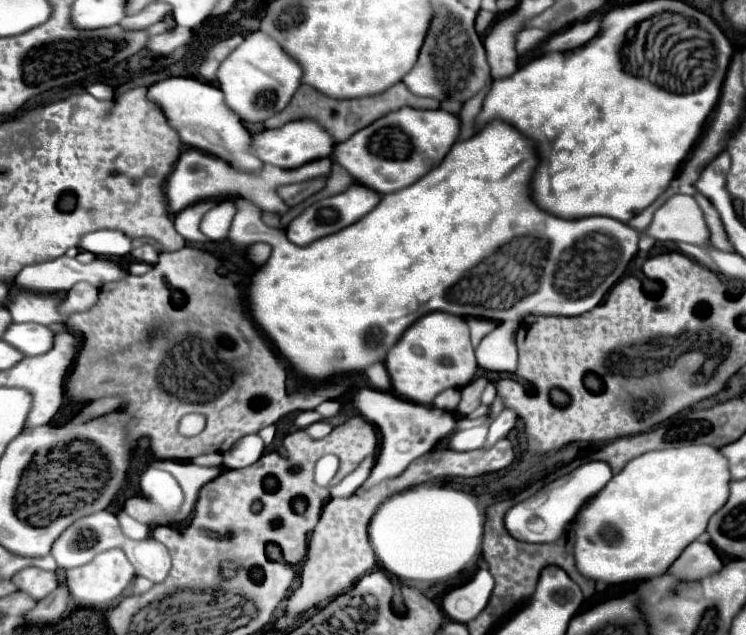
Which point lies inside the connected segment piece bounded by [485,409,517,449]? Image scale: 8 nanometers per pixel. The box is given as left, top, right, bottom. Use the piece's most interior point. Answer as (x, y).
(504, 423)

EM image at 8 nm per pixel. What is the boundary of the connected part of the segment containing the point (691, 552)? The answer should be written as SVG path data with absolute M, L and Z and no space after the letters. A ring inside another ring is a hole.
M693 541L681 557L671 565L671 573L677 575L681 581L697 581L709 573L715 573L723 567L721 559L717 557L711 543Z

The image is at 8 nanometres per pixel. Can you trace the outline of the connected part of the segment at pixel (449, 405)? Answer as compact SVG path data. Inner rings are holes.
M449 389L439 394L433 401L435 408L454 411L461 399L461 393L458 389Z

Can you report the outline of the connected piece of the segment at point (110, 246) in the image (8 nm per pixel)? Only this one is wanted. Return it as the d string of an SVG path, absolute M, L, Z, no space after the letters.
M93 231L81 239L79 247L95 255L123 257L131 251L131 239L119 231Z

